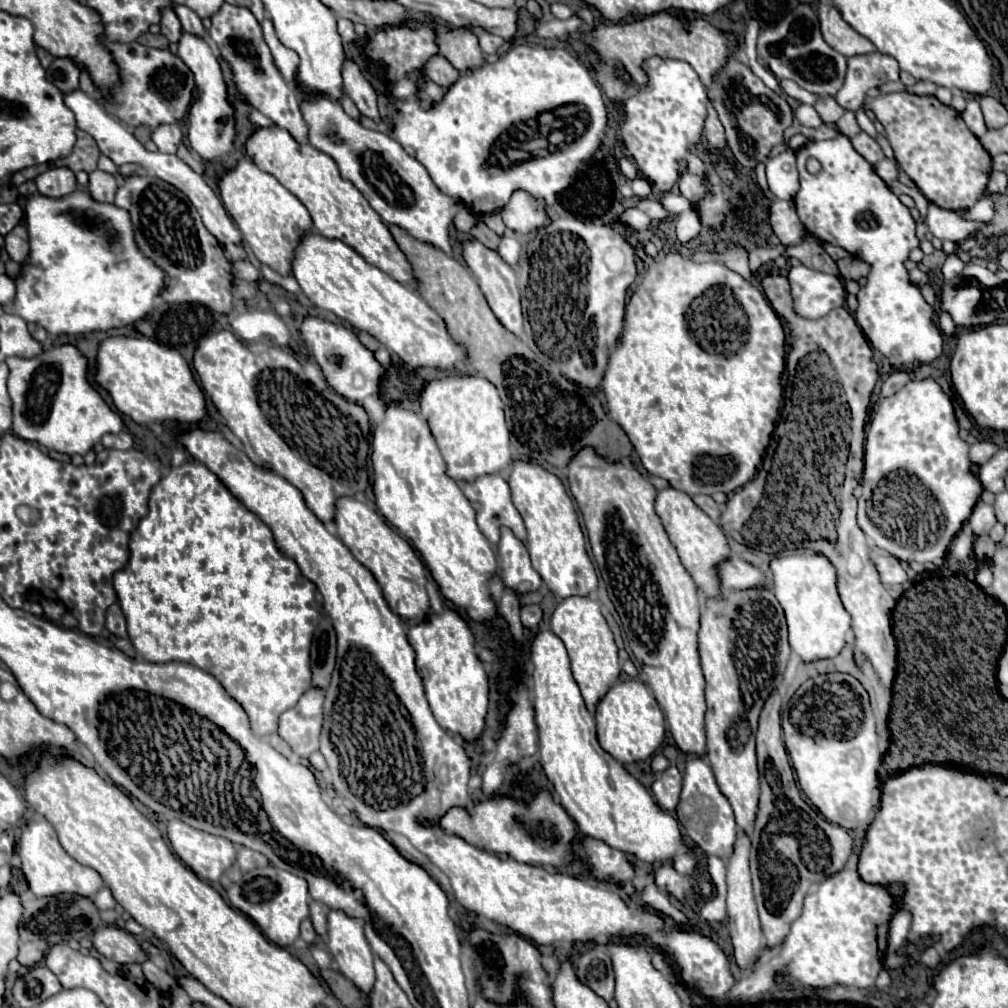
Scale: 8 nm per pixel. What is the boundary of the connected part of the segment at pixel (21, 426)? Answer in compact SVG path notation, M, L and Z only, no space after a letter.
M59 344L41 352L35 358L9 358L9 396L13 404L13 432L15 436L37 442L49 450L73 454L87 454L105 432L121 432L123 420L101 398L97 388L89 380L89 360L75 344Z

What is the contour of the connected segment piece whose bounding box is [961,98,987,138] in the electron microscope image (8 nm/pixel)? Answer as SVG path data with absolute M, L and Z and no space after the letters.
M971 98L967 102L967 108L961 112L965 124L969 126L969 130L975 134L975 136L983 136L987 132L987 126L985 126L985 120L983 120L983 112L981 112L981 106L975 98Z

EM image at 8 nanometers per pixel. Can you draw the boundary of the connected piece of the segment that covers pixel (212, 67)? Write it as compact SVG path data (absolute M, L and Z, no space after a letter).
M183 32L181 40L179 40L179 58L189 66L189 70L195 76L195 84L197 84L195 98L193 98L193 102L189 106L189 114L187 114L191 150L197 152L207 162L223 160L235 152L233 142L237 138L237 130L235 130L235 108L229 102L227 84L225 84L225 78L221 72L221 64L213 56L213 52L205 40L191 36L187 32Z

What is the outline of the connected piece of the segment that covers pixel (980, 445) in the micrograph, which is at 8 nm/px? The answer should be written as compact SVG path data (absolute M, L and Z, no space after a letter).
M981 440L981 442L975 442L973 446L971 446L971 450L969 450L969 456L971 456L971 462L973 464L985 464L995 452L999 450L999 446L997 444L993 444L993 442L989 442L989 440Z

